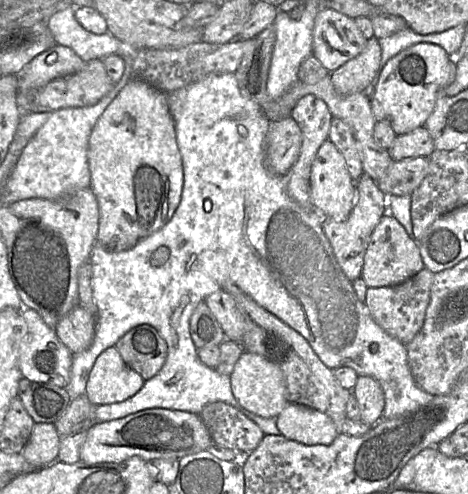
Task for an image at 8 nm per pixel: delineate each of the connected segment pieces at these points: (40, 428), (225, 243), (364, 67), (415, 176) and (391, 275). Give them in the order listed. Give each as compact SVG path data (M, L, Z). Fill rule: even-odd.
M35 423L21 454L36 470L57 461L60 436L54 423Z
M213 74L195 83L165 94L169 112L174 121L176 141L181 155L183 168L183 187L180 203L172 218L161 229L140 240L129 250L111 252L98 243L95 243L93 246L90 255L90 264L92 267L92 294L97 306L95 333L91 345L86 350L72 354L70 380L65 390L71 400L84 395L86 393L86 385L90 372L100 354L107 348L115 346L117 341L132 328L142 324L149 324L159 332L167 344L167 357L163 367L154 377L145 381L142 388L131 398L119 403L94 406L93 410L91 411L91 415L89 416L92 424L120 419L130 414L150 408L165 408L186 411L199 415L205 405L212 402L221 401L233 406L247 418L256 423L265 435L280 435L281 433L276 425L275 418L263 418L244 409L232 393L230 377L218 373L214 368L209 368L200 361L197 354L197 348L195 347L190 336L189 327L190 317L197 304L201 301L204 301L205 298L213 292L219 289L224 289L225 284L234 284L250 298L252 298L259 306L275 315L285 324L302 335L325 366L331 370L340 367L349 367L355 370L358 376L364 376L364 374L362 374L362 365L355 362L355 360L356 358L360 359L360 354L365 351L365 348L367 348L369 351L369 347L374 345L373 341L375 340L375 336L373 336L371 332L374 332L373 327L376 322L371 316L366 304L357 298L352 282L345 276L340 268L334 256L330 242L323 231L322 215L314 208L304 208L292 200L286 191L286 176L274 175L267 169L265 164L265 148L266 136L269 130L270 121L265 116L260 104L253 100L247 99L241 94L235 74Z
M375 36L368 39L364 50L337 70L330 73L335 90L342 95L364 92L375 77L381 61L381 47Z
M429 157L393 161L377 185L386 196L411 196L426 176L428 166Z
M390 213L382 216L374 228L364 256L361 276L367 287L398 285L424 268L418 243Z

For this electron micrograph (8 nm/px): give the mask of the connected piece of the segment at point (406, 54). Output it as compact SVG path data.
M418 43L392 57L381 71L370 99L376 121L389 120L395 134L407 134L423 127L435 108L436 100L448 85L450 56L435 44Z

